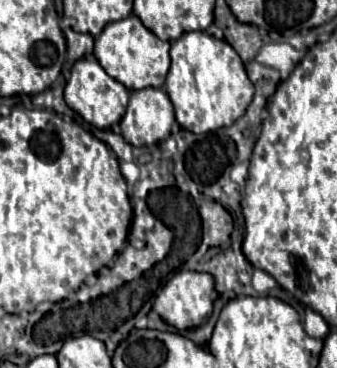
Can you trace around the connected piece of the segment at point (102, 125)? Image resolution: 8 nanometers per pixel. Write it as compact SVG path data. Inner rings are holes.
M79 59L73 65L71 77L69 77L67 87L65 87L65 101L87 123L91 123L91 125L95 125L99 129L109 129L113 123L117 123L123 117L127 101L129 101L129 89L123 83L109 77L105 73L105 69L99 65L99 61Z

